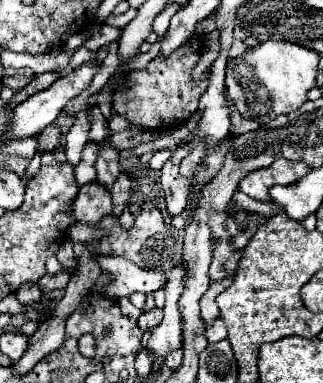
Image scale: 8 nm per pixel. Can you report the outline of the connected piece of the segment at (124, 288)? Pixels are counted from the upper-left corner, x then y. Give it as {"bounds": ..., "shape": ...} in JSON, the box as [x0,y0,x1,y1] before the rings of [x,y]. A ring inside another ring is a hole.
{"bounds":[103,256,165,298],"shape":[[[103,256],[103,272],[115,278],[115,282],[105,288],[107,296],[111,298],[131,296],[135,292],[147,294],[165,286],[165,276],[161,272],[139,268],[133,262],[117,256]]]}

